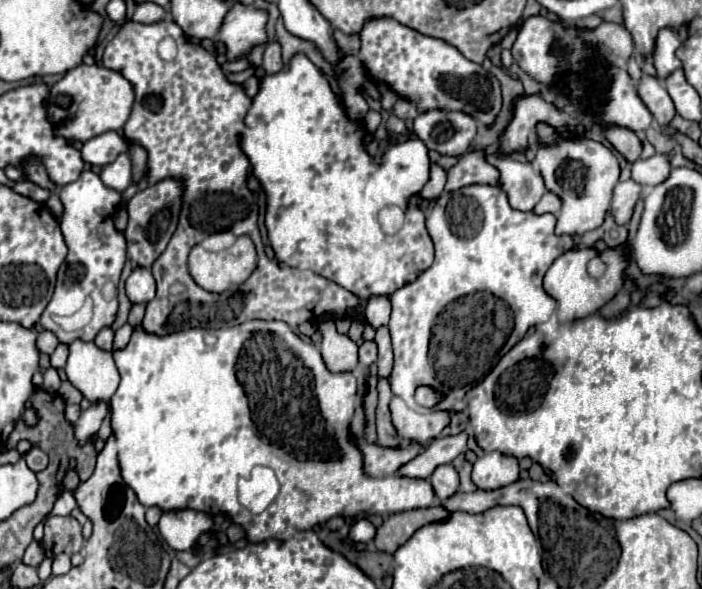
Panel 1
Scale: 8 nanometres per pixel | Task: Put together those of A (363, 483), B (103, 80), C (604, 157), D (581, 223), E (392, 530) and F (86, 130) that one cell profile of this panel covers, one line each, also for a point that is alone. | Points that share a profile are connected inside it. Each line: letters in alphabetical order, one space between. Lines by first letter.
A
B F
C D
E

